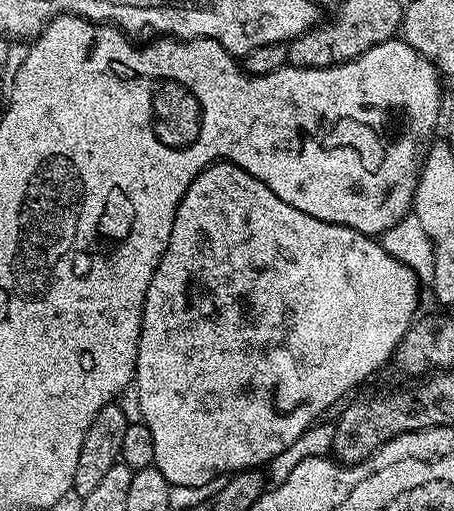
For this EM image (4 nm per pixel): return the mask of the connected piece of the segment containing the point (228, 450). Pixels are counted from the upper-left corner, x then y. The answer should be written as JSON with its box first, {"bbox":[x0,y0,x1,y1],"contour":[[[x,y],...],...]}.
{"bbox":[134,162,420,489],"contour":[[[217,162],[209,164],[203,168],[194,182],[186,190],[182,202],[176,211],[174,218],[174,230],[170,234],[168,248],[164,252],[164,257],[158,262],[154,270],[154,278],[146,290],[146,302],[144,303],[144,321],[140,327],[140,345],[138,346],[138,358],[136,359],[136,374],[134,377],[134,389],[136,388],[136,400],[140,403],[142,422],[154,434],[154,458],[155,467],[168,479],[169,484],[177,489],[182,486],[198,486],[208,480],[213,480],[215,476],[221,474],[235,474],[245,470],[255,469],[257,466],[267,465],[278,454],[282,454],[288,448],[297,447],[301,443],[300,435],[327,410],[331,404],[336,404],[351,388],[359,386],[363,380],[368,380],[384,363],[391,361],[396,355],[396,348],[400,344],[400,339],[406,335],[414,317],[417,315],[416,303],[420,300],[420,288],[416,285],[416,276],[411,267],[403,260],[397,260],[392,256],[389,249],[383,243],[379,244],[379,239],[365,236],[363,232],[356,232],[353,228],[345,228],[342,224],[331,224],[325,220],[314,218],[294,206],[290,206],[285,200],[280,200],[268,189],[267,184],[263,184],[258,178],[254,178],[246,170],[242,170],[234,162]]]}

